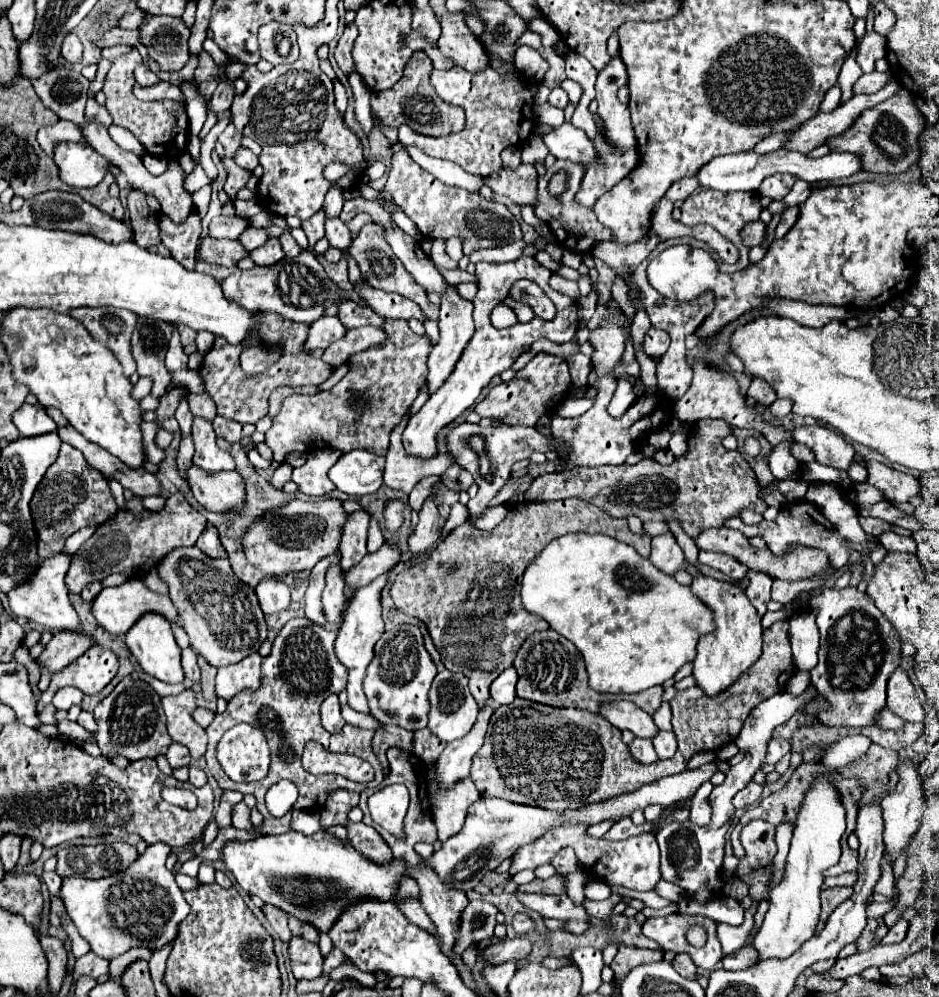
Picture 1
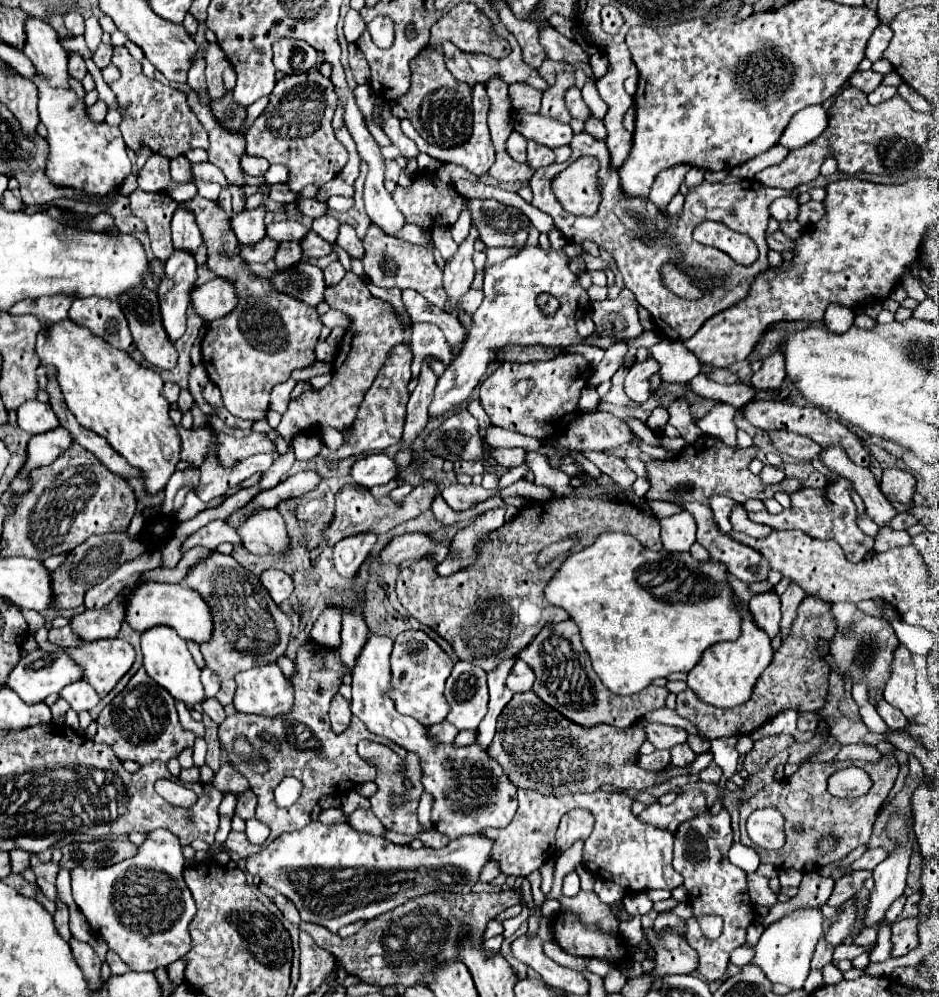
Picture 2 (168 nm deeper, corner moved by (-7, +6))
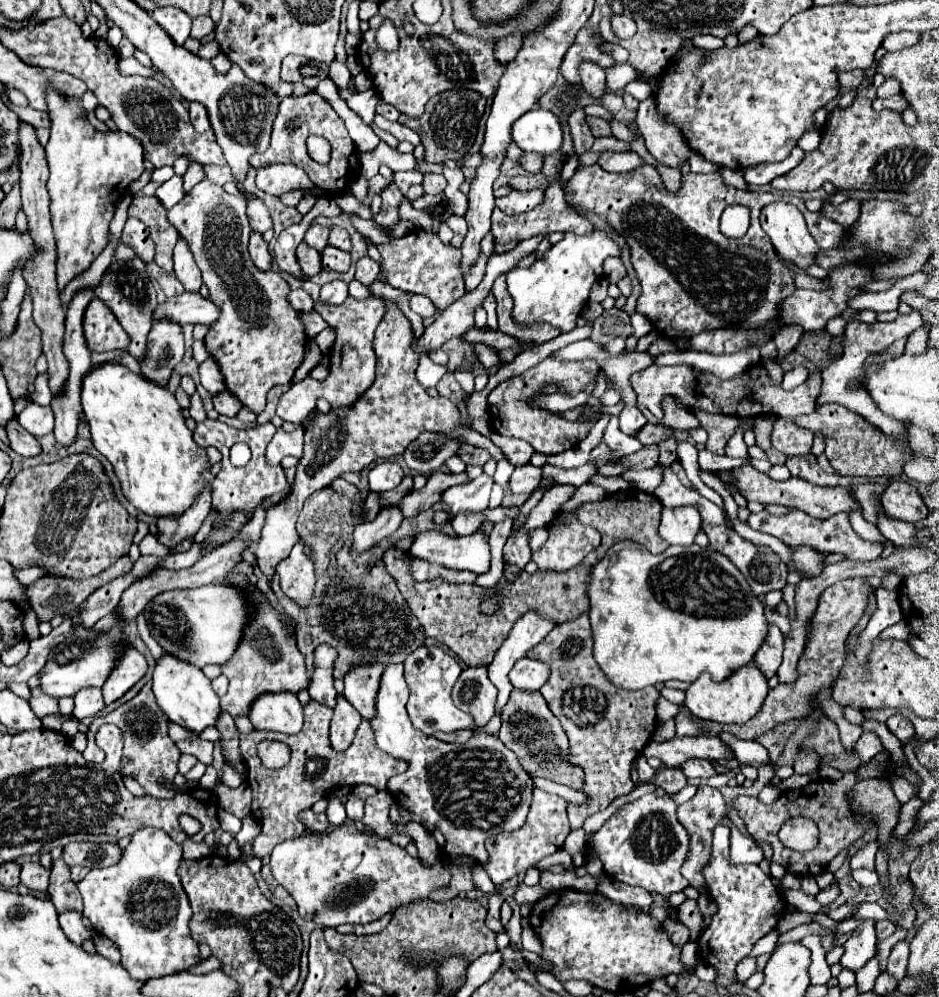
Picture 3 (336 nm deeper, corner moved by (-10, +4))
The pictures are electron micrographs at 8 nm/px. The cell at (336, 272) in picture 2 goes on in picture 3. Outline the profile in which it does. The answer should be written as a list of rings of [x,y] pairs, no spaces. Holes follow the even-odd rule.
[[[334,279],[330,283],[326,283],[320,291],[320,299],[332,305],[342,303],[348,297],[348,283],[344,283],[342,279]]]

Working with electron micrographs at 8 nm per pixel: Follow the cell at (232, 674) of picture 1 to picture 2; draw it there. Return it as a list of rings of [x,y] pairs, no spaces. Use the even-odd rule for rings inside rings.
[[[261,665],[235,677],[235,709],[265,717],[283,717],[293,709],[293,685],[281,673],[279,665]]]

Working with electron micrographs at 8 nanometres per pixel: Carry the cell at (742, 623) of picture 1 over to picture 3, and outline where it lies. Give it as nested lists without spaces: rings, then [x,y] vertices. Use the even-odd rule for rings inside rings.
[[[750,661],[720,683],[714,681],[708,673],[702,673],[688,687],[684,703],[692,711],[692,715],[696,715],[698,719],[708,719],[708,721],[718,721],[718,723],[746,723],[748,719],[752,719],[758,713],[766,695],[768,695],[766,675],[762,675],[762,671],[756,667],[756,663]]]

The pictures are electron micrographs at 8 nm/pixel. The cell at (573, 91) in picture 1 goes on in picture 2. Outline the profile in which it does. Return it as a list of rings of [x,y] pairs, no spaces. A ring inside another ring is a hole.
[[[591,117],[587,123],[585,123],[585,131],[593,137],[593,139],[599,139],[599,141],[605,141],[605,125],[603,121]]]

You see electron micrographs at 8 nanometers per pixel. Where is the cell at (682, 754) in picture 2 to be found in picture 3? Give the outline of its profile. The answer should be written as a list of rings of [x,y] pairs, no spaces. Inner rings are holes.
[[[688,759],[686,763],[682,763],[682,773],[686,775],[686,777],[714,777],[716,775],[716,771],[714,771],[714,767],[712,767],[712,763],[710,761],[706,761],[706,759]]]

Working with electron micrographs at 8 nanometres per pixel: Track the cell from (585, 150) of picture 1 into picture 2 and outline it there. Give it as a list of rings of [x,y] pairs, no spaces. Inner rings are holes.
[[[519,113],[515,131],[523,135],[527,141],[535,141],[549,149],[569,145],[573,139],[573,131],[567,123],[561,123],[541,113]]]

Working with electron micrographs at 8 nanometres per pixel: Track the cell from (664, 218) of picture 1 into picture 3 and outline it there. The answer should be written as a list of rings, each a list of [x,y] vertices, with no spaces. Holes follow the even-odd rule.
[[[646,99],[640,103],[636,123],[646,141],[648,151],[654,155],[654,159],[660,165],[680,169],[682,163],[690,161],[692,151],[686,145],[684,137],[676,131],[676,127],[662,121],[652,99]]]

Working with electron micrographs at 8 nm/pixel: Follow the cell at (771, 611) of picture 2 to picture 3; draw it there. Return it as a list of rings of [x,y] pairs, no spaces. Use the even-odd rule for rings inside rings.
[[[768,625],[768,635],[754,655],[756,665],[770,679],[782,663],[782,631],[776,625]]]

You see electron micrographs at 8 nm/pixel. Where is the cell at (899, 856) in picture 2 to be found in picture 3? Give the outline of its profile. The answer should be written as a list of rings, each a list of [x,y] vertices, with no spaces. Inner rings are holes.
[[[862,919],[862,923],[856,927],[852,937],[844,943],[844,955],[840,959],[844,969],[858,971],[868,959],[876,955],[876,921],[874,919]]]

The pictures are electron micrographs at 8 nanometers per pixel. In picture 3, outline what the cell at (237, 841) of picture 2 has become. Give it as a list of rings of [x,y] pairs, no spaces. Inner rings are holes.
[[[310,699],[310,703],[304,707],[304,727],[296,735],[258,731],[258,729],[252,729],[250,733],[240,733],[240,749],[248,765],[248,785],[252,789],[252,799],[254,799],[252,815],[262,823],[262,833],[252,841],[252,853],[258,859],[270,857],[274,845],[282,843],[284,839],[302,837],[306,833],[306,827],[300,819],[300,813],[310,809],[316,801],[324,799],[324,795],[328,795],[334,787],[368,783],[384,791],[390,777],[400,775],[408,769],[408,763],[404,759],[394,759],[378,749],[376,741],[372,739],[371,725],[364,719],[355,732],[352,745],[346,751],[336,751],[330,745],[330,733],[328,733],[330,719],[332,719],[332,707]],[[264,739],[282,741],[292,749],[292,759],[286,767],[280,769],[262,767],[256,755],[256,745]]]

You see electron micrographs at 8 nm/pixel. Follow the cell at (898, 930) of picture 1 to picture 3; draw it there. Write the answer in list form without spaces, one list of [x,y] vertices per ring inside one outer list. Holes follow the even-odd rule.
[[[906,939],[898,941],[898,943],[892,947],[892,953],[890,953],[890,957],[888,957],[888,967],[886,967],[886,971],[892,973],[896,979],[902,979],[902,977],[906,975],[908,955],[910,955],[908,945],[910,945],[910,943],[908,943]]]

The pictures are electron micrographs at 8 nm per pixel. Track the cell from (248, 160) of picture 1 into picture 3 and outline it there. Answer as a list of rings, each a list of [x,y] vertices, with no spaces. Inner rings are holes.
[[[266,165],[258,169],[256,185],[270,195],[282,195],[292,189],[312,189],[308,175],[292,165]]]

